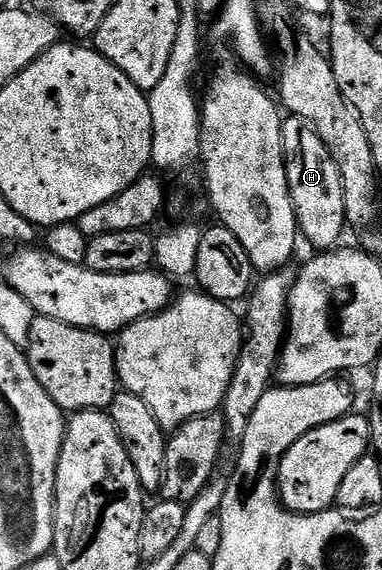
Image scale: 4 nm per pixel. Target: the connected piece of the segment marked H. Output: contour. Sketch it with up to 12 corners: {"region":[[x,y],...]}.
{"region":[[300,117],[282,122],[293,211],[315,251],[340,244],[341,171]]}

